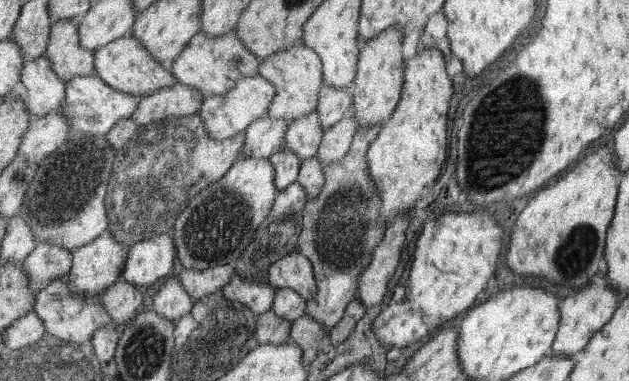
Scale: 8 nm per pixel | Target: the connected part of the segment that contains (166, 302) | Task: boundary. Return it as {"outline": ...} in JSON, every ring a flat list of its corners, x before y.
{"outline":[[179,277,167,279,153,297,153,310,173,323,190,314,194,304,195,299,185,289]]}

